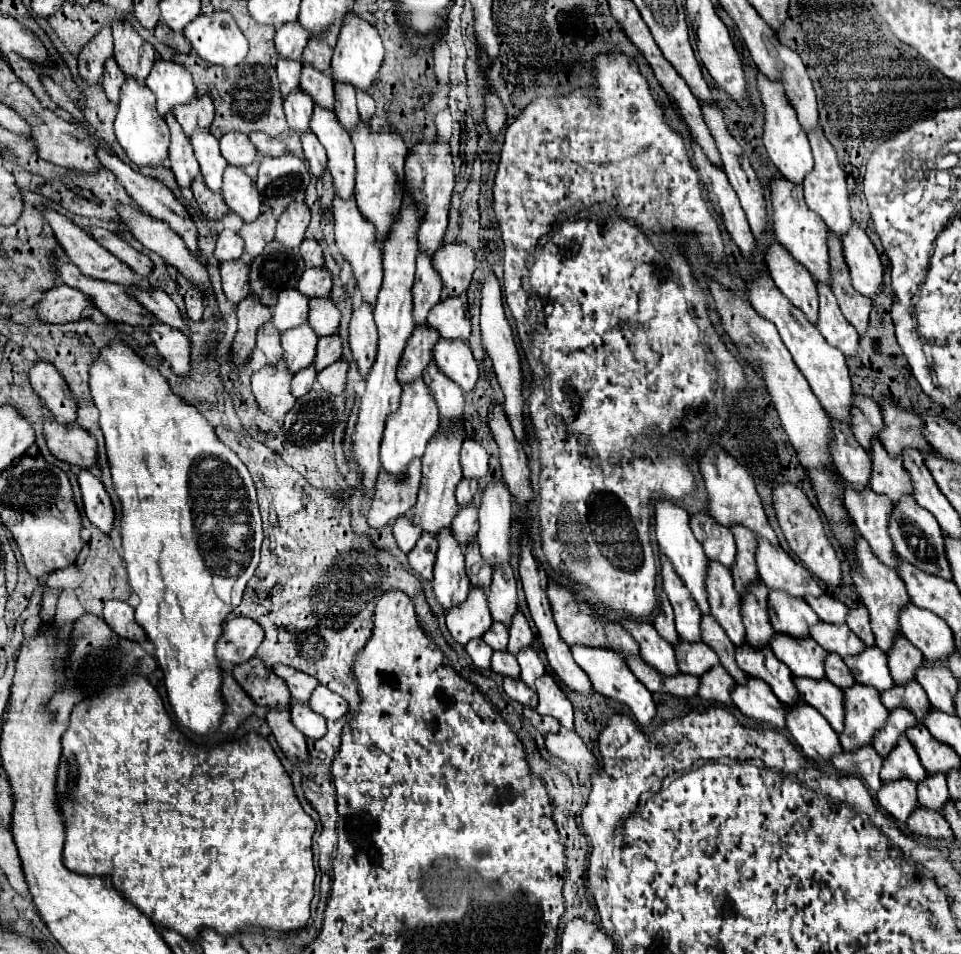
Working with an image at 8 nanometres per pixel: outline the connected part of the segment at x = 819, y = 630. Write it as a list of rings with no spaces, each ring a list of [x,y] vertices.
[[[818,621],[818,627],[810,627],[810,635],[820,647],[824,647],[826,651],[836,651],[840,657],[856,655],[864,649],[864,643],[846,625],[838,627],[832,623]]]

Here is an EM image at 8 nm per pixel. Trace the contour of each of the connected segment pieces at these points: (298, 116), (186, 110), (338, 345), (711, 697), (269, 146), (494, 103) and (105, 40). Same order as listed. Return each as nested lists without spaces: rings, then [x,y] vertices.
[[[298,87],[298,91],[294,91],[294,95],[288,95],[284,99],[284,113],[286,113],[288,125],[298,133],[308,131],[312,107],[314,107],[314,101],[310,101],[310,95],[302,95],[302,89]]]
[[[194,95],[194,99],[182,107],[174,107],[174,115],[182,125],[186,137],[194,133],[196,127],[210,127],[214,119],[214,103],[210,95]]]
[[[334,333],[334,335],[320,337],[318,353],[316,353],[316,359],[314,359],[316,369],[322,371],[328,365],[332,365],[334,361],[338,361],[340,357],[342,357],[342,339],[340,339],[340,335]]]
[[[718,665],[714,667],[714,671],[706,671],[706,675],[702,675],[698,695],[714,703],[732,703],[730,701],[732,685],[734,685],[734,679],[726,675],[726,669],[722,665]]]
[[[252,131],[250,139],[256,143],[256,149],[260,151],[260,155],[282,155],[286,153],[286,145],[266,133],[260,131]]]
[[[486,91],[484,95],[484,121],[488,125],[488,131],[490,131],[490,137],[496,137],[500,133],[500,129],[506,125],[506,109],[500,101],[498,95],[494,95],[492,91]]]
[[[106,25],[102,27],[102,31],[98,31],[98,35],[86,43],[86,49],[80,51],[78,55],[78,71],[82,75],[82,79],[88,85],[96,85],[102,81],[102,73],[104,73],[104,63],[108,57],[112,57],[112,29]]]

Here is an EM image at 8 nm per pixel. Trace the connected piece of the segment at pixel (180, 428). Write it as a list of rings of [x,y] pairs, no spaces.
[[[112,339],[96,355],[94,363],[90,365],[90,393],[92,393],[92,399],[94,399],[96,407],[98,407],[98,411],[100,411],[100,429],[102,429],[104,439],[106,439],[106,453],[108,453],[110,469],[112,469],[112,479],[114,479],[116,493],[120,497],[122,511],[124,511],[124,519],[122,519],[122,557],[124,557],[124,567],[126,567],[126,573],[128,573],[130,587],[140,597],[140,605],[136,607],[136,621],[144,627],[148,639],[156,645],[156,659],[158,659],[158,665],[164,671],[168,699],[170,699],[170,705],[172,705],[172,709],[174,709],[174,713],[178,717],[178,723],[192,729],[194,733],[200,733],[200,735],[214,733],[218,729],[218,725],[220,725],[222,715],[224,715],[224,701],[222,701],[222,695],[220,695],[222,677],[220,677],[218,659],[214,655],[216,653],[214,647],[216,647],[216,641],[222,635],[222,623],[240,605],[244,587],[250,581],[250,577],[254,575],[254,571],[258,567],[258,561],[260,561],[262,519],[260,519],[260,511],[258,511],[258,503],[256,503],[256,487],[252,483],[252,477],[250,477],[246,465],[238,459],[238,455],[234,451],[230,451],[218,439],[218,435],[216,435],[214,427],[208,423],[208,419],[194,405],[188,405],[182,397],[174,395],[172,389],[168,387],[166,379],[160,375],[160,371],[150,367],[124,341]]]

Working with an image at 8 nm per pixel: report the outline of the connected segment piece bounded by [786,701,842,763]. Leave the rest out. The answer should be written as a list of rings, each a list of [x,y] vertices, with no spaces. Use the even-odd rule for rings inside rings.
[[[798,701],[798,707],[786,707],[786,729],[796,739],[802,753],[818,763],[842,751],[834,729],[808,703]]]

